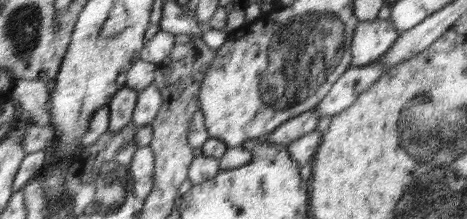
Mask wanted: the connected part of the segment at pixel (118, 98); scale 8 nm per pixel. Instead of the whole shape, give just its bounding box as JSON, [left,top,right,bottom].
[108,84,138,134]

